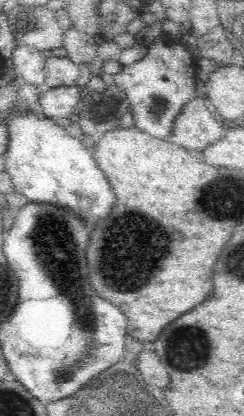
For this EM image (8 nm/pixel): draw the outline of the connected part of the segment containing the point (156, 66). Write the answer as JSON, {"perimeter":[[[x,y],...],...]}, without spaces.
{"perimeter":[[[162,37],[147,47],[147,55],[143,59],[123,67],[114,75],[117,87],[125,91],[135,121],[134,128],[155,139],[169,140],[183,107],[196,97],[195,71],[197,62],[192,60],[187,49],[179,41]]]}

